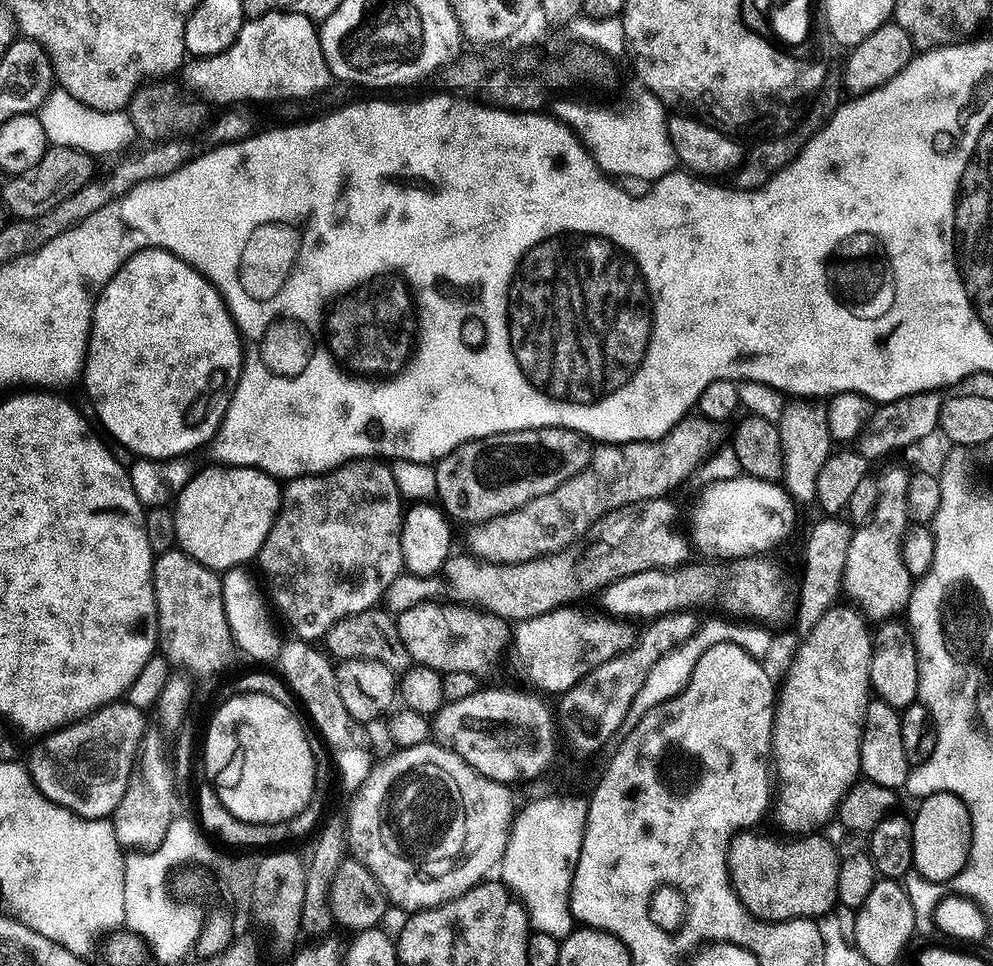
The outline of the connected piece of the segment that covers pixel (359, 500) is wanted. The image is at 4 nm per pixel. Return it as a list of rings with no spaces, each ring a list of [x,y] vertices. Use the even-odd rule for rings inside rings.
[[[376,458],[350,460],[331,472],[298,476],[283,485],[280,513],[262,542],[258,565],[272,587],[270,600],[275,611],[288,619],[299,639],[319,641],[334,622],[383,601],[387,587],[405,571],[400,537],[405,511],[391,467]]]

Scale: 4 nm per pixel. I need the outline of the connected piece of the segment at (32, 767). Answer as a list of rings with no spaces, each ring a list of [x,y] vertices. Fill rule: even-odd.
[[[127,702],[108,704],[86,718],[50,732],[26,760],[26,767],[38,790],[63,808],[87,820],[103,820],[126,794],[128,779],[144,743],[145,709]]]

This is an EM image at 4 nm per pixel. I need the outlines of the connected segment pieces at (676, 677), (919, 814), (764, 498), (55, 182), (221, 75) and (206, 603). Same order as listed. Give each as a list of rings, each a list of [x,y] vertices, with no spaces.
[[[720,618],[719,620],[708,620],[697,627],[696,633],[689,637],[688,640],[683,640],[676,648],[671,648],[669,652],[662,654],[656,662],[654,662],[652,669],[646,674],[646,682],[642,682],[642,686],[638,689],[638,694],[634,697],[634,702],[630,706],[630,710],[626,714],[626,718],[622,718],[622,726],[619,730],[621,737],[626,737],[630,734],[630,730],[634,730],[634,726],[638,726],[638,722],[642,722],[642,718],[650,710],[654,710],[654,706],[662,706],[662,702],[666,702],[670,698],[674,698],[675,694],[679,694],[676,690],[683,689],[680,684],[686,687],[686,683],[690,682],[691,676],[688,674],[688,668],[694,670],[694,666],[698,662],[696,656],[702,658],[700,655],[700,648],[710,650],[708,644],[718,646],[716,640],[721,640],[723,644],[733,644],[734,646],[742,646],[742,650],[746,650],[757,658],[764,658],[764,655],[772,648],[772,636],[767,627],[761,626],[755,622],[734,622],[731,628],[729,624],[733,621],[728,618]]]
[[[935,792],[923,797],[919,804],[916,814],[912,816],[913,871],[929,882],[949,883],[965,868],[972,848],[969,808],[952,792]]]
[[[743,474],[733,480],[715,480],[699,489],[700,497],[692,508],[692,544],[708,558],[743,558],[757,554],[768,554],[771,548],[784,544],[796,528],[797,501],[788,489],[771,480],[755,480]]]
[[[60,145],[49,147],[37,165],[8,180],[9,184],[4,188],[4,204],[13,212],[13,217],[21,220],[38,218],[92,181],[92,162],[94,156],[80,149]]]
[[[267,12],[264,16],[245,19],[238,38],[225,52],[201,56],[185,63],[183,76],[201,101],[209,105],[228,104],[224,106],[240,106],[243,100],[304,100],[322,91],[330,81],[317,25],[310,17],[297,12]]]
[[[179,550],[159,553],[152,566],[159,651],[169,664],[196,678],[222,673],[234,653],[220,581],[217,573]]]

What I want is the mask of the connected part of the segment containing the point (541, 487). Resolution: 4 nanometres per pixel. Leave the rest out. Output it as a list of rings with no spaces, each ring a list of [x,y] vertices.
[[[569,428],[514,430],[459,444],[453,452],[443,456],[435,465],[439,507],[443,508],[453,521],[465,520],[465,525],[468,526],[498,518],[502,514],[513,512],[515,508],[521,508],[534,498],[542,498],[542,494],[550,494],[550,490],[574,478],[574,474],[581,472],[590,462],[592,450],[593,445],[588,437]]]

